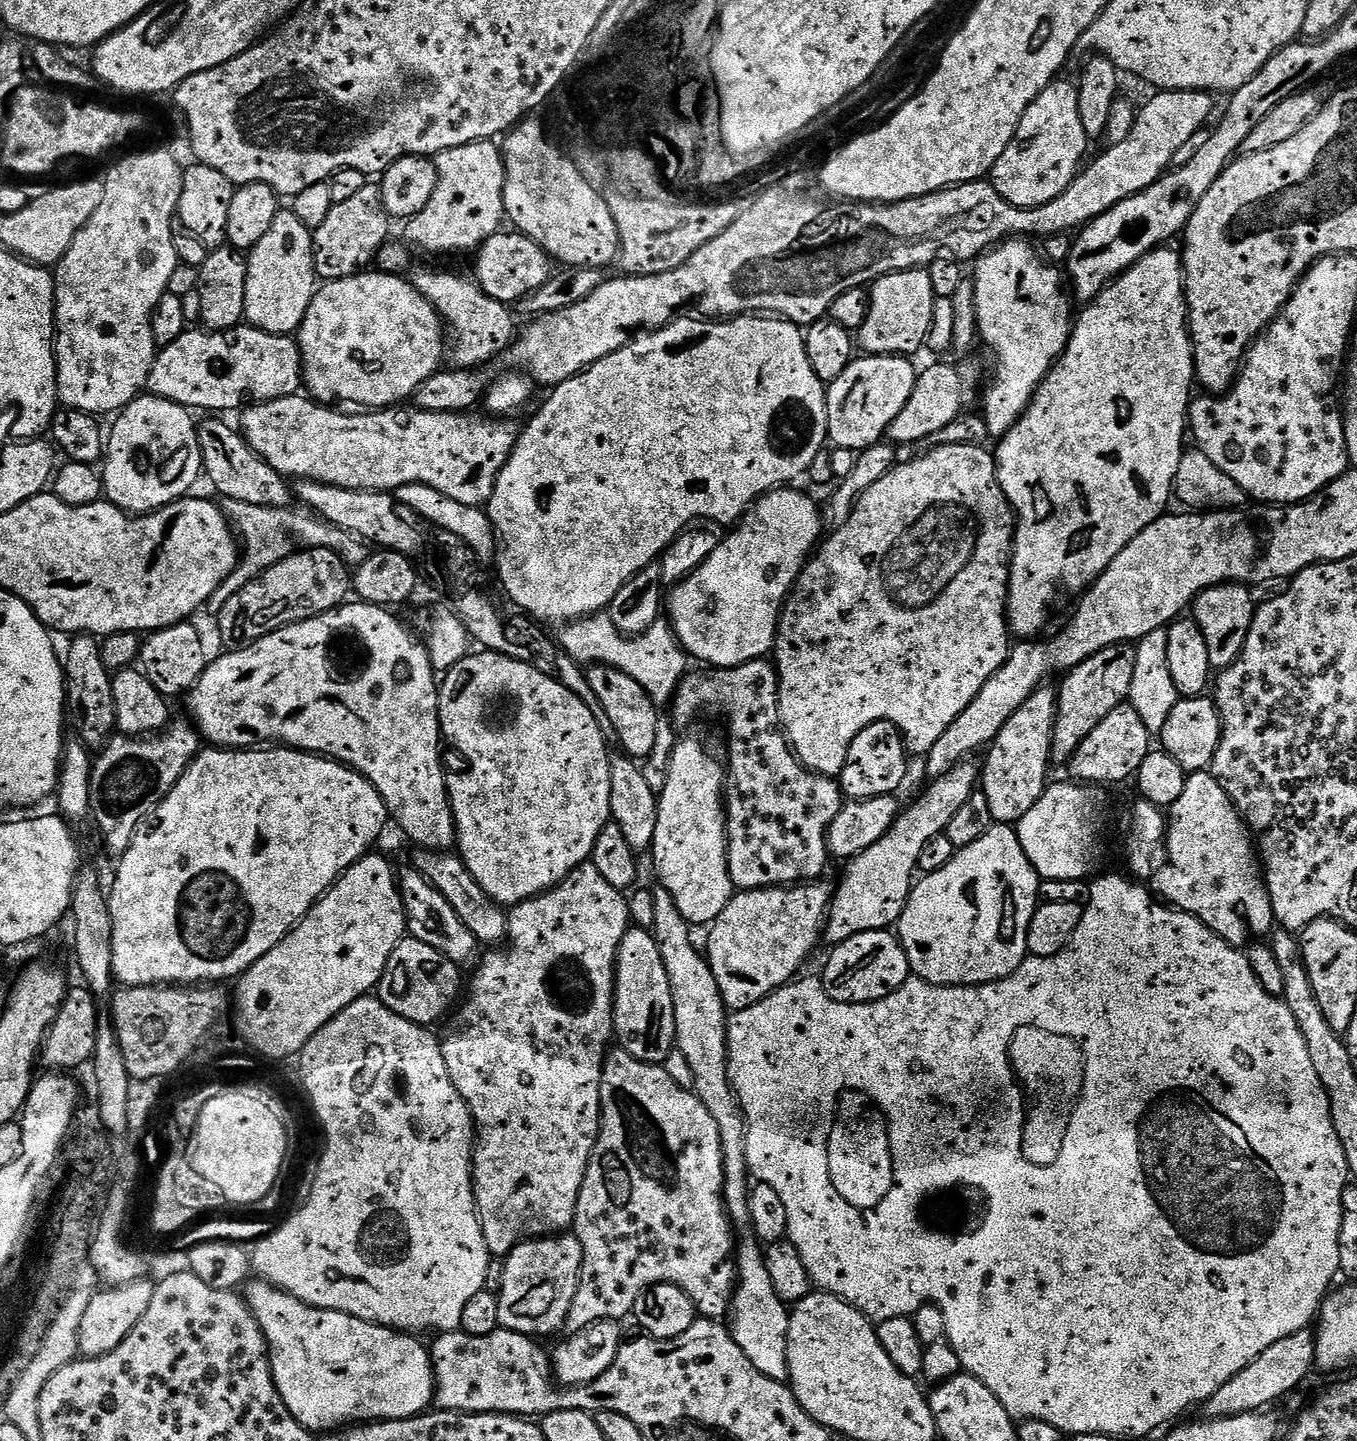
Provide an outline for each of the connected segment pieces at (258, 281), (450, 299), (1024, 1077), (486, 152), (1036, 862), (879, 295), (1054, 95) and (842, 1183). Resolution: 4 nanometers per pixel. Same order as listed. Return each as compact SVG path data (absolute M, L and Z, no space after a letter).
M281 209L274 218L270 230L262 241L254 246L246 256L248 273L246 274L246 302L244 303L244 320L249 325L263 332L292 336L299 333L302 318L306 318L306 310L310 306L313 294L318 287L318 277L314 266L314 254L311 229L302 225L291 209Z
M415 265L409 269L408 281L427 301L454 332L454 360L457 367L472 370L481 367L498 354L503 355L515 337L512 310L490 298L473 279L462 280L450 272L432 270Z
M1022 1026L1017 1028L1010 1042L1008 1059L1012 1061L1012 1071L1030 1101L1024 1122L1024 1156L1030 1163L1045 1168L1056 1161L1058 1154L1062 1154L1062 1142L1066 1138L1072 1111L1076 1108L1076 1101L1080 1099L1080 1091L1084 1089L1084 1052L1079 1043L1068 1036L1047 1032L1038 1026Z
M480 140L440 152L433 164L438 174L438 186L425 210L405 223L405 241L428 252L473 251L501 231L506 218L503 153L495 141Z
M1083 782L1067 783L1049 783L1042 798L1038 798L1038 802L1034 802L1034 806L1030 806L1019 824L1015 825L1022 850L1026 850L1026 858L1030 858L1041 880L1083 880L1089 875L1087 872L1100 852L1100 831L1104 828L1104 796L1100 792L1103 791Z
M924 268L888 272L872 281L868 292L868 313L858 333L858 348L869 356L911 357L925 347L937 296Z
M1057 78L1046 85L1039 98L1023 112L1010 146L1006 146L990 173L991 184L1014 208L1041 208L1054 202L1082 171L1090 138L1086 130L1082 130L1078 87L1073 81L1071 84L1064 79Z
M845 1091L836 1106L836 1119L828 1134L828 1161L830 1178L855 1208L876 1208L890 1194L896 1183L896 1167L892 1161L892 1147L888 1121L865 1092Z

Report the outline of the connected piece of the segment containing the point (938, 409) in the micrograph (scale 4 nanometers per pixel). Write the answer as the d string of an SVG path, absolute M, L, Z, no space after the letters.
M960 362L956 364L932 364L928 369L921 371L916 377L916 385L910 394L910 402L906 402L906 406L902 406L902 410L898 414L898 418L894 418L894 422L890 422L886 436L893 445L900 444L916 444L919 440L924 440L927 436L936 436L939 432L944 432L972 403L977 403L978 389L980 384L980 372L972 364L964 364L968 362Z

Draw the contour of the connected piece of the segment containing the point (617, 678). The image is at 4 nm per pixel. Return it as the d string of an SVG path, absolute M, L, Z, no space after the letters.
M593 664L587 673L594 694L598 694L598 702L602 702L611 725L617 731L617 745L633 758L650 755L660 740L658 705L649 698L646 690L642 690L642 686L638 686L638 682L634 682L634 678L630 678L630 674L622 674L622 670Z

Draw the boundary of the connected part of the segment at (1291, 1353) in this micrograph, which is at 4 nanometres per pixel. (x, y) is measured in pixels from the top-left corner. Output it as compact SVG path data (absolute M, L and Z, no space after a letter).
M1311 1331L1290 1334L1274 1346L1262 1350L1250 1366L1238 1370L1222 1390L1214 1390L1214 1394L1202 1405L1203 1415L1213 1420L1221 1420L1227 1416L1241 1416L1247 1412L1258 1412L1267 1409L1268 1404L1288 1396L1316 1368L1316 1338Z

